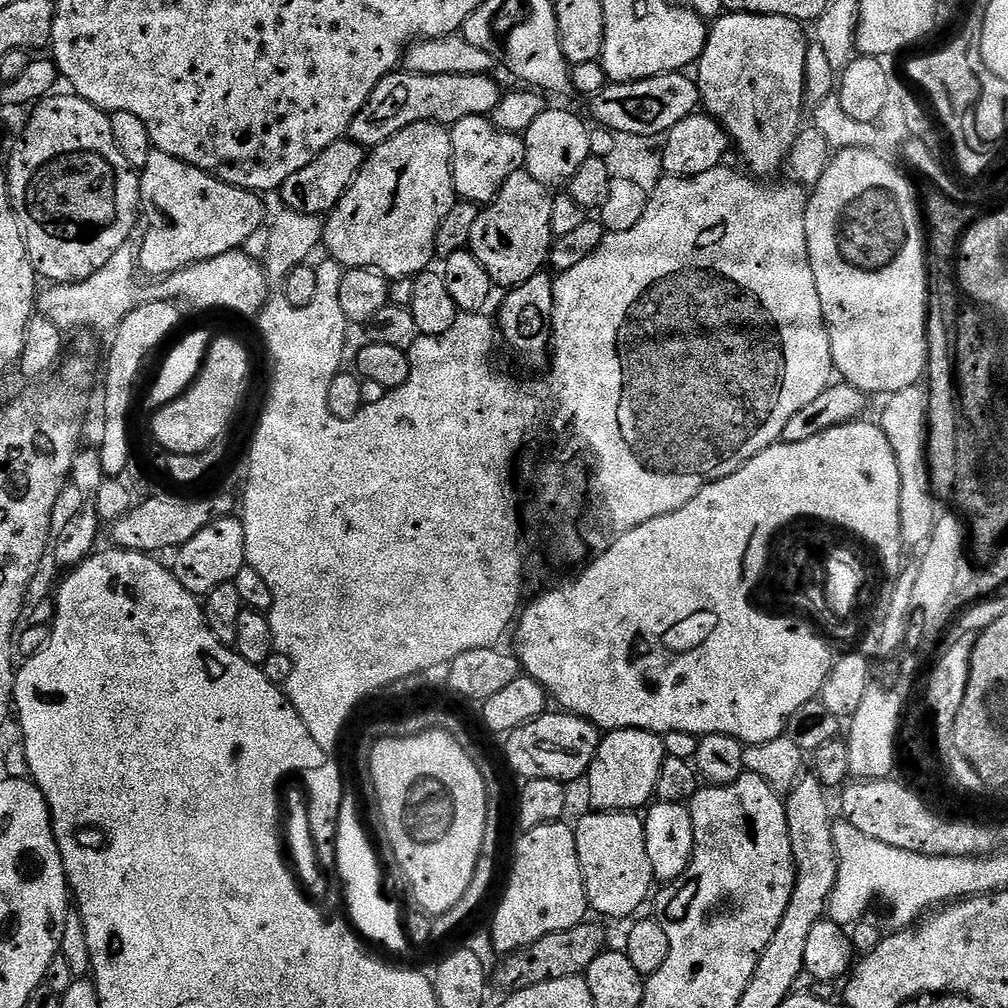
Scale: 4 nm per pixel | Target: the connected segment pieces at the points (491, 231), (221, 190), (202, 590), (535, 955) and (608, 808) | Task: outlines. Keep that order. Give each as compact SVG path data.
M527 170L510 174L502 186L500 193L492 199L492 203L481 211L478 222L474 222L474 230L470 230L468 248L486 266L486 274L490 274L493 285L504 287L504 290L517 288L522 282L534 278L548 264L548 254L552 251L554 239L550 230L550 210L554 199L549 185L538 182Z
M153 150L150 158L146 158L146 166L139 177L142 216L145 221L148 219L148 229L144 232L144 241L138 244L138 268L148 278L172 276L191 264L201 264L203 260L213 260L218 255L243 249L250 234L266 224L264 204L260 201L263 199L257 193L230 186L217 176L198 170L178 158L170 158L170 154Z
M231 515L215 520L210 526L206 526L206 530L198 530L198 534L190 538L190 542L181 544L175 556L174 571L178 582L182 582L182 586L186 586L186 590L190 590L198 598L207 596L210 590L218 586L233 583L238 570L246 566L246 534L243 519Z
M585 922L570 930L558 930L558 934L546 934L546 938L538 938L525 948L507 953L504 960L494 972L494 984L505 988L505 993L521 992L524 988L538 986L542 982L554 982L558 978L574 978L587 972L590 962L598 958L598 954L606 951L604 932L596 924Z
M641 728L609 731L601 739L596 757L586 773L593 809L598 812L636 812L640 807L643 809L655 797L664 759L663 735Z

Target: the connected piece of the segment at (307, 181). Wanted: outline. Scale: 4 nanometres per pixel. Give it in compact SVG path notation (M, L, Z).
M341 138L326 146L310 166L302 166L298 174L290 174L286 182L278 190L278 196L284 199L283 207L300 214L314 215L321 218L327 217L338 206L338 202L350 190L354 178L362 170L366 159L366 149L360 144L347 138Z

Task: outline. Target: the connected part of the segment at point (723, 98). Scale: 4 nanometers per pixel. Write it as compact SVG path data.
M728 12L721 14L711 21L706 38L706 46L702 50L698 67L694 72L694 79L700 85L700 98L703 111L713 116L715 120L724 125L724 131L728 133L729 141L738 151L744 155L744 160L748 163L747 171L756 178L772 178L776 171L785 167L788 159L788 152L794 146L795 138L802 129L800 115L804 112L804 83L808 80L808 36L804 33L805 25L794 18L785 16L763 16L762 14L750 14L749 12Z

